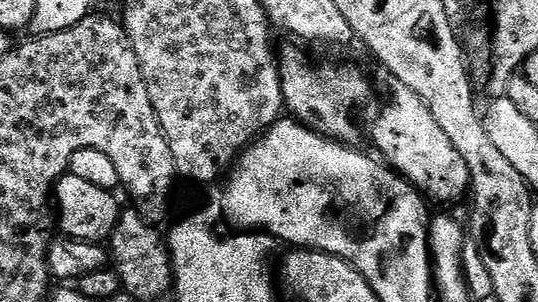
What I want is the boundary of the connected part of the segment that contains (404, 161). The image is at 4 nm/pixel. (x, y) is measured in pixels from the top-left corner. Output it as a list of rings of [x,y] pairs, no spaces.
[[[394,81],[391,86],[390,102],[379,111],[374,121],[374,130],[370,133],[375,147],[383,153],[381,156],[389,168],[399,177],[405,177],[431,202],[456,200],[462,192],[467,192],[470,185],[470,175],[464,159],[447,135],[444,135],[443,128],[440,123],[436,123],[432,111],[428,111],[424,99],[420,99],[420,95],[399,81]]]

